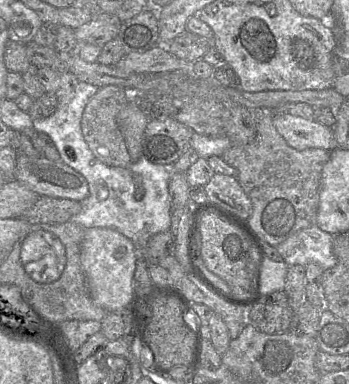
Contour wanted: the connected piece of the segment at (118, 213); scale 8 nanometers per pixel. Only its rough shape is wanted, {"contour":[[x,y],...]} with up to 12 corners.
{"contour":[[99,87],[33,127],[84,176],[70,221],[110,228],[145,248],[170,230],[171,170],[144,155],[129,167],[95,158],[81,117]]}

